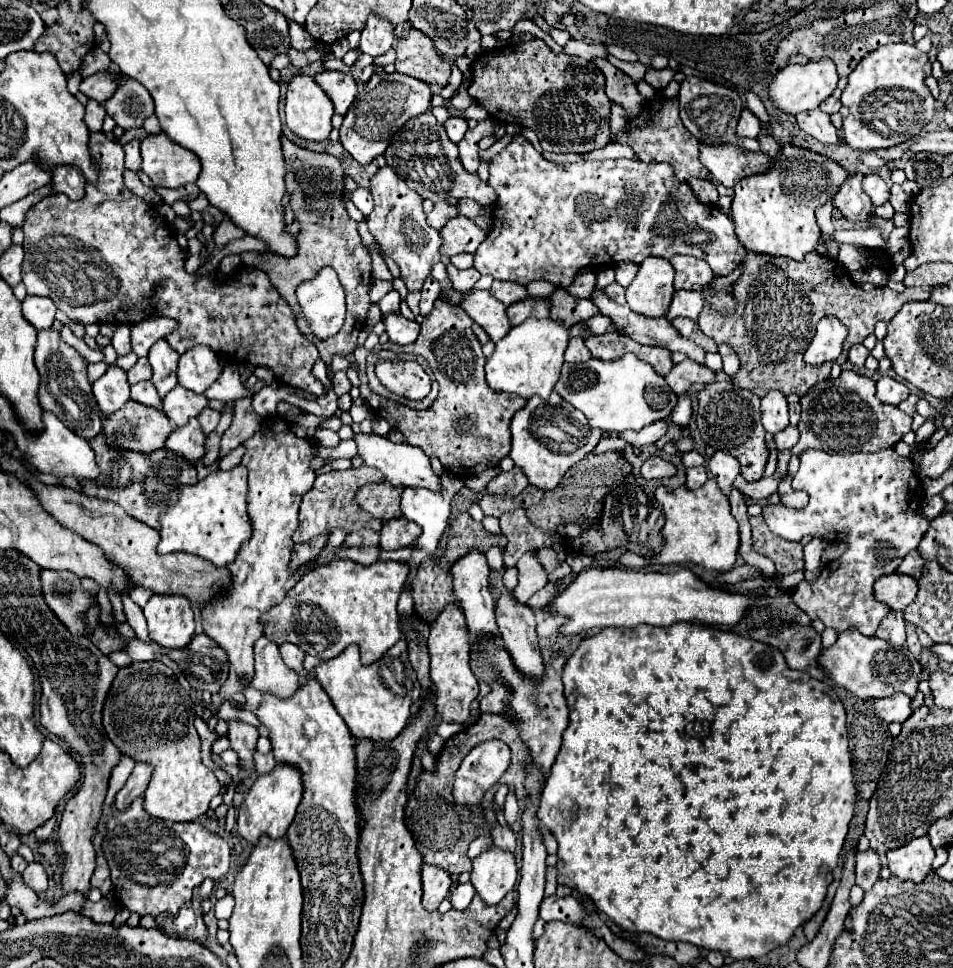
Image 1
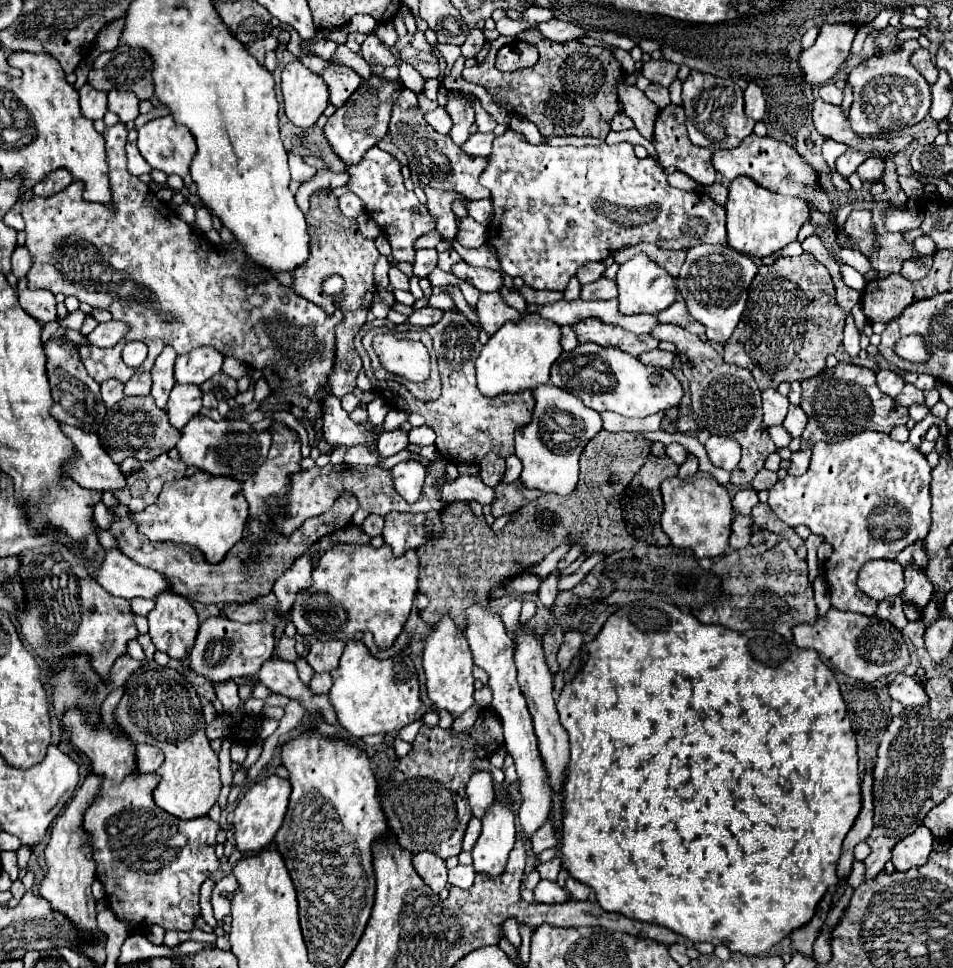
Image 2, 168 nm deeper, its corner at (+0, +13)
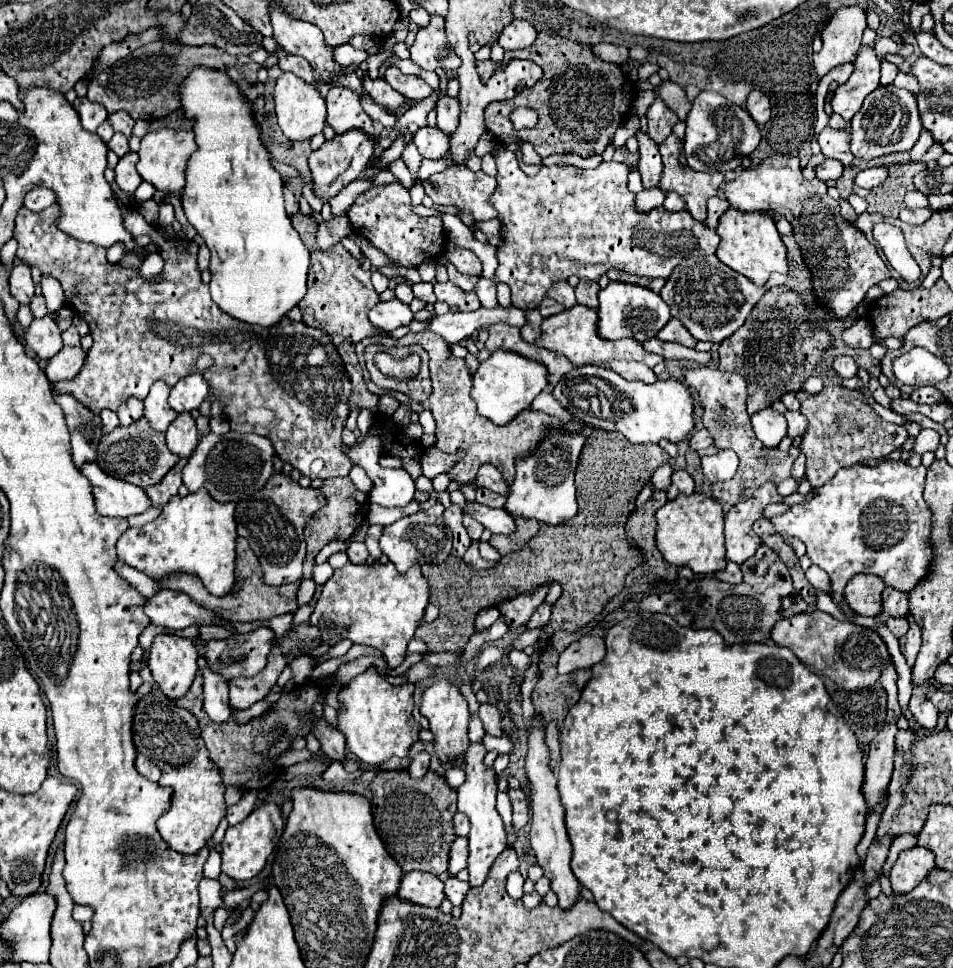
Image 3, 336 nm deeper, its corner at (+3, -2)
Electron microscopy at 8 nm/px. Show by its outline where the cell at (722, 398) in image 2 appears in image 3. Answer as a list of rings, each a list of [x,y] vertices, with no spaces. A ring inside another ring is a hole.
[[[696,366],[696,368],[686,370],[686,374],[682,374],[682,378],[700,396],[700,404],[702,404],[702,410],[704,410],[702,424],[712,434],[712,438],[716,440],[716,448],[730,448],[740,458],[738,472],[734,474],[732,480],[714,482],[710,486],[714,500],[718,500],[720,504],[734,506],[738,502],[748,500],[764,482],[780,484],[782,480],[786,480],[790,476],[790,468],[792,468],[792,462],[794,462],[792,456],[788,452],[782,452],[782,450],[764,448],[752,432],[750,416],[746,412],[746,398],[748,398],[746,380],[740,374],[720,372],[718,368],[710,368],[710,366]]]

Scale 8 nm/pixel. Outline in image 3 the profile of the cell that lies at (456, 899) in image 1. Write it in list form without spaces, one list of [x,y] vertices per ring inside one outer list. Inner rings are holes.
[[[448,878],[448,880],[444,882],[446,898],[448,898],[454,906],[462,906],[468,890],[470,890],[470,884],[468,884],[468,882],[460,882],[458,878]]]

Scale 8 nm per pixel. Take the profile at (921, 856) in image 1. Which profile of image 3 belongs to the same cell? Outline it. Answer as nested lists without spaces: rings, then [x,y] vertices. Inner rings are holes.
[[[914,846],[912,850],[902,852],[890,870],[894,894],[912,892],[924,878],[928,878],[932,870],[936,870],[936,862],[934,854],[928,852],[928,848]]]

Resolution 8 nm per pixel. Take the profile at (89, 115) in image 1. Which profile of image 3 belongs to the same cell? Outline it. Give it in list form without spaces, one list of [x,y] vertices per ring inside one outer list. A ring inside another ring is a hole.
[[[76,98],[74,108],[76,108],[76,112],[80,114],[82,126],[84,126],[88,132],[96,132],[96,128],[108,118],[108,112],[106,112],[98,102],[90,102],[88,98]]]

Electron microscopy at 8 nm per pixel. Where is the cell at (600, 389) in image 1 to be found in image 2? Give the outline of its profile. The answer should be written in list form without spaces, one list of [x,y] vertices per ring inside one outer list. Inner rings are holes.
[[[583,343],[573,351],[563,351],[551,367],[551,383],[581,397],[581,401],[603,413],[613,411],[623,417],[647,417],[679,405],[683,397],[681,383],[667,369],[643,365],[637,357],[621,351],[619,347],[601,347]]]

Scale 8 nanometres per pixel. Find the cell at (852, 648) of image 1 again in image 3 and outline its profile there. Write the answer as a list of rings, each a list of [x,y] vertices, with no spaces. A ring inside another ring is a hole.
[[[820,610],[802,612],[776,622],[770,632],[770,638],[778,646],[790,648],[802,664],[810,666],[812,672],[828,676],[846,690],[874,686],[874,682],[880,678],[880,672],[886,668],[886,662],[890,660],[888,648],[876,630],[836,620]]]

